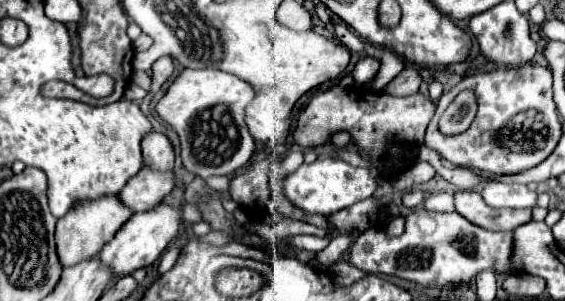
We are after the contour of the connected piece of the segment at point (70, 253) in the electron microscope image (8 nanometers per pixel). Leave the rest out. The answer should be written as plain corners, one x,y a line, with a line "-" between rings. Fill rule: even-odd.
106,196
94,202
78,202
76,206
72,206
70,212
62,216
56,224
56,254
60,258
62,268
68,268
98,256
102,246
108,240
112,240
112,236
130,216
132,212
128,212
128,208
124,208
116,196

